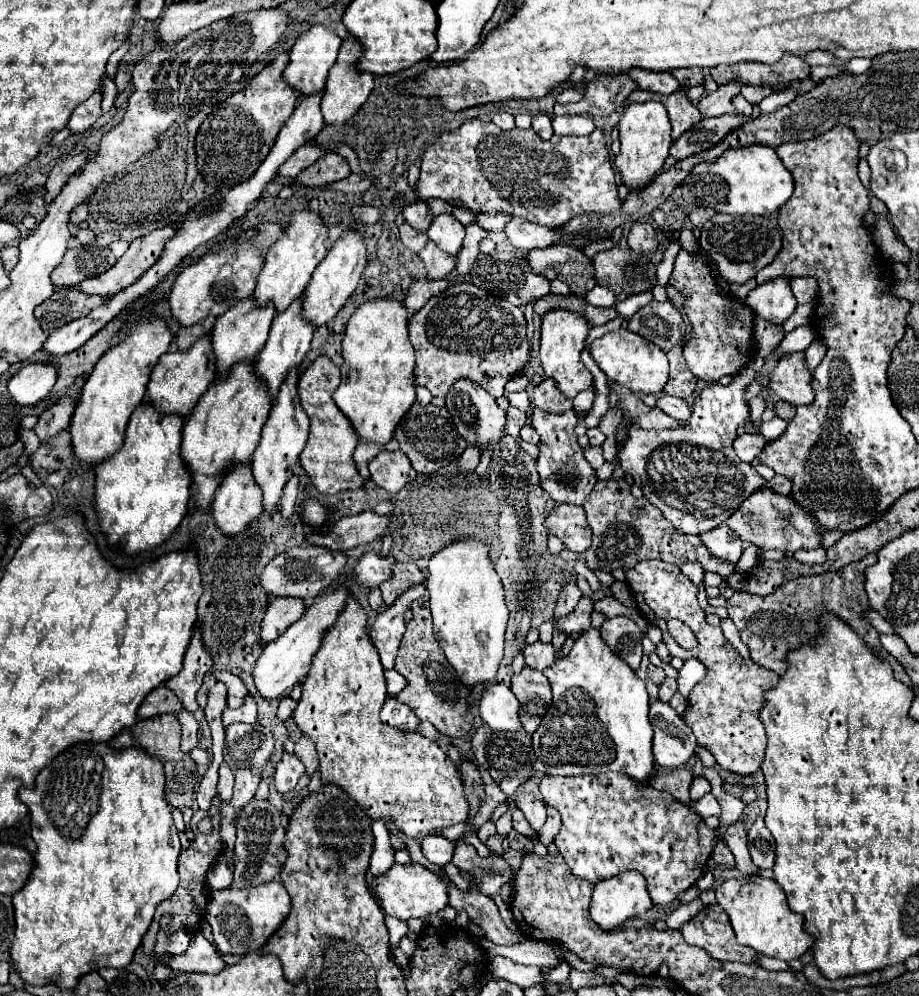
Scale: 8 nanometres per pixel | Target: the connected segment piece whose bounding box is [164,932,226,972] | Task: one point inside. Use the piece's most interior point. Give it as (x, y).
(201, 956)

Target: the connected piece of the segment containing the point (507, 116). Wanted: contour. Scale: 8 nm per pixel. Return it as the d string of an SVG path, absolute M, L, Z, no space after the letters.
M498 112L498 114L494 114L492 122L496 126L500 126L502 130L512 130L514 128L514 116L510 112Z

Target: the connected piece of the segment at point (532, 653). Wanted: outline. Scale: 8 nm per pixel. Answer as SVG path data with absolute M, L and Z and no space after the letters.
M534 642L530 646L526 646L522 650L526 666L534 668L534 670L544 670L548 668L548 664L554 662L554 648L552 644L542 644L542 642Z

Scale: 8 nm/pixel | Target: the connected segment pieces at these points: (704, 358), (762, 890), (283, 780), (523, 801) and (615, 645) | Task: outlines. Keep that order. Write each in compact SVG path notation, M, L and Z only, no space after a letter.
M684 248L676 256L668 284L686 298L684 312L690 320L692 334L684 346L684 360L690 372L704 382L718 382L722 376L736 376L742 372L756 356L752 340L754 312L750 306L734 298L730 292L724 294L724 290L716 284L706 260L700 254L688 252Z
M754 876L726 878L716 884L716 902L726 910L740 944L754 948L758 954L792 962L812 948L814 938L804 932L804 918L788 908L786 894L776 880Z
M284 752L282 760L276 764L276 772L274 772L274 786L276 786L276 790L282 792L282 794L290 792L298 784L300 776L304 772L306 772L306 768L300 762L300 758L296 754Z
M516 794L516 806L524 812L534 830L540 830L546 822L546 804L534 794Z
M624 616L606 620L600 626L600 638L612 648L612 652L622 658L632 670L640 666L642 660L642 640L640 640L640 628Z

